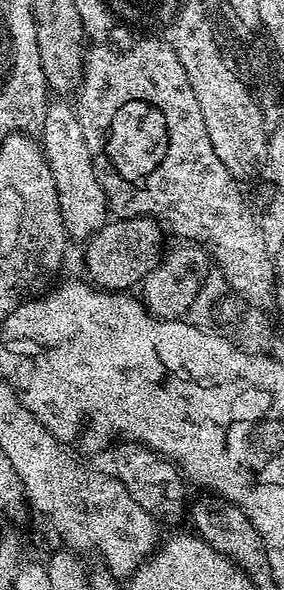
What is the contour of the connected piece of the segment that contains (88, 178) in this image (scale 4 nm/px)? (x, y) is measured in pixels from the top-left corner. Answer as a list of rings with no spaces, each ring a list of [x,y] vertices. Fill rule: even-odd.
[[[50,104],[43,122],[45,141],[43,148],[52,167],[55,185],[58,187],[60,211],[66,232],[75,242],[84,242],[100,232],[107,224],[107,190],[101,186],[93,170],[93,160],[87,151],[87,139],[83,135],[81,120],[74,106]]]

